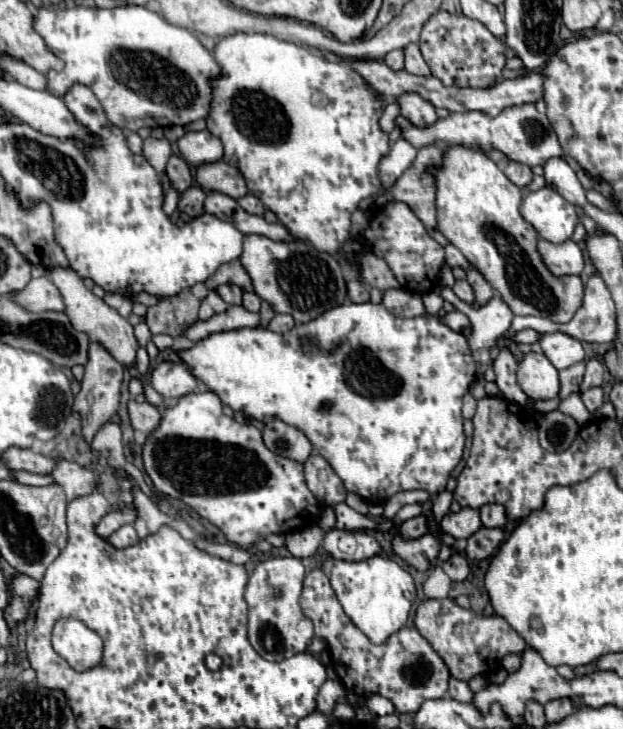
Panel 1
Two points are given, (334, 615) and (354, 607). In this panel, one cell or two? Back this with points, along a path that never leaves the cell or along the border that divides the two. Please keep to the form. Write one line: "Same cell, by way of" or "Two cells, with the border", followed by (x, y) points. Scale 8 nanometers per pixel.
Two cells, with the border (327, 576), (341, 607), (343, 607), (343, 611), (345, 611), (345, 615), (351, 619), (355, 627), (360, 629), (372, 643)

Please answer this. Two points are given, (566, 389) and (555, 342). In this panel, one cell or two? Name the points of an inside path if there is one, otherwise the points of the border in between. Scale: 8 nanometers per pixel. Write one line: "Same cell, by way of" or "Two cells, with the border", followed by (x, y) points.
Two cells, with the border (559, 370), (566, 369), (567, 367), (575, 365), (575, 363), (580, 363), (581, 361), (584, 361)

